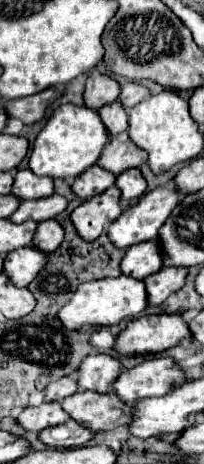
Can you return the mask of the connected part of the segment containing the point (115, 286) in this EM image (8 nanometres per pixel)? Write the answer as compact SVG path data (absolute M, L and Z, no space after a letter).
M118 276L118 278L104 278L104 280L92 280L80 284L74 296L70 298L70 302L60 308L58 320L62 322L64 328L70 330L78 330L84 326L98 328L98 326L118 324L124 318L134 318L146 308L148 308L148 300L146 300L144 282L128 276Z

